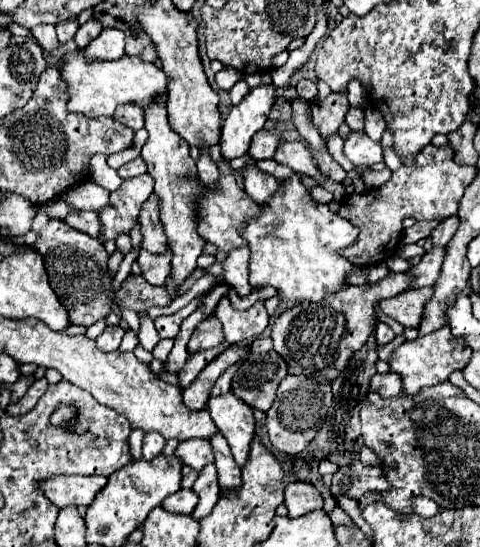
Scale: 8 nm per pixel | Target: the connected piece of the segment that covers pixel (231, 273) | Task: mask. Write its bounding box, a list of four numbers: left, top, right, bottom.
[223,247,253,297]

